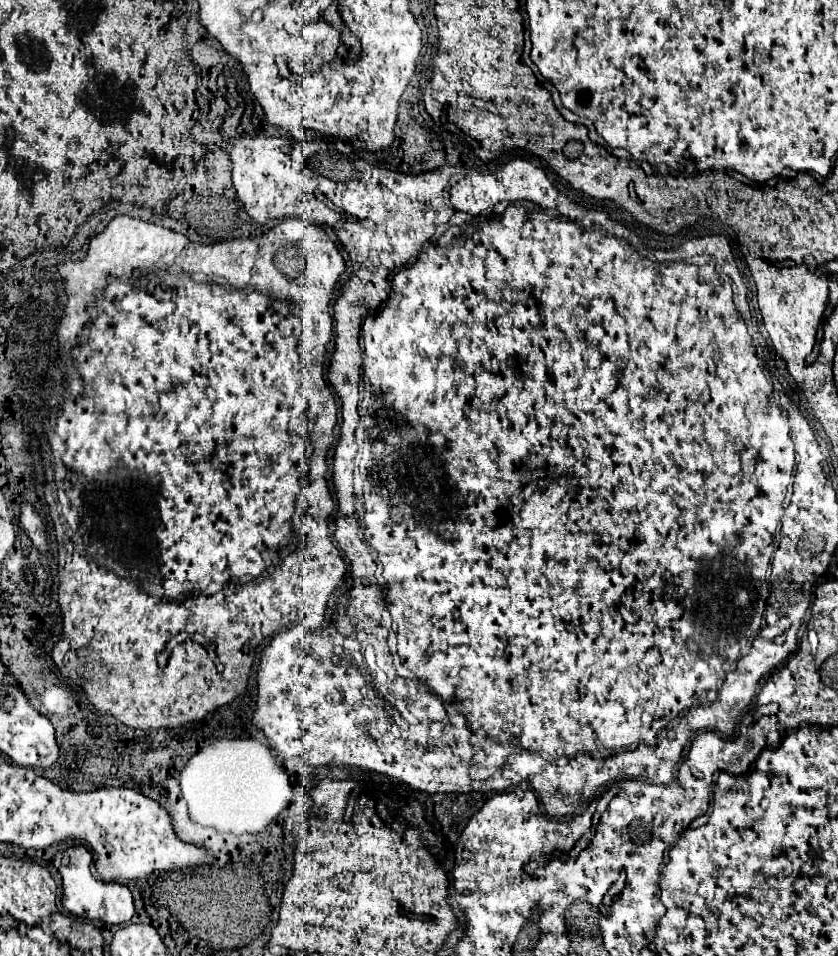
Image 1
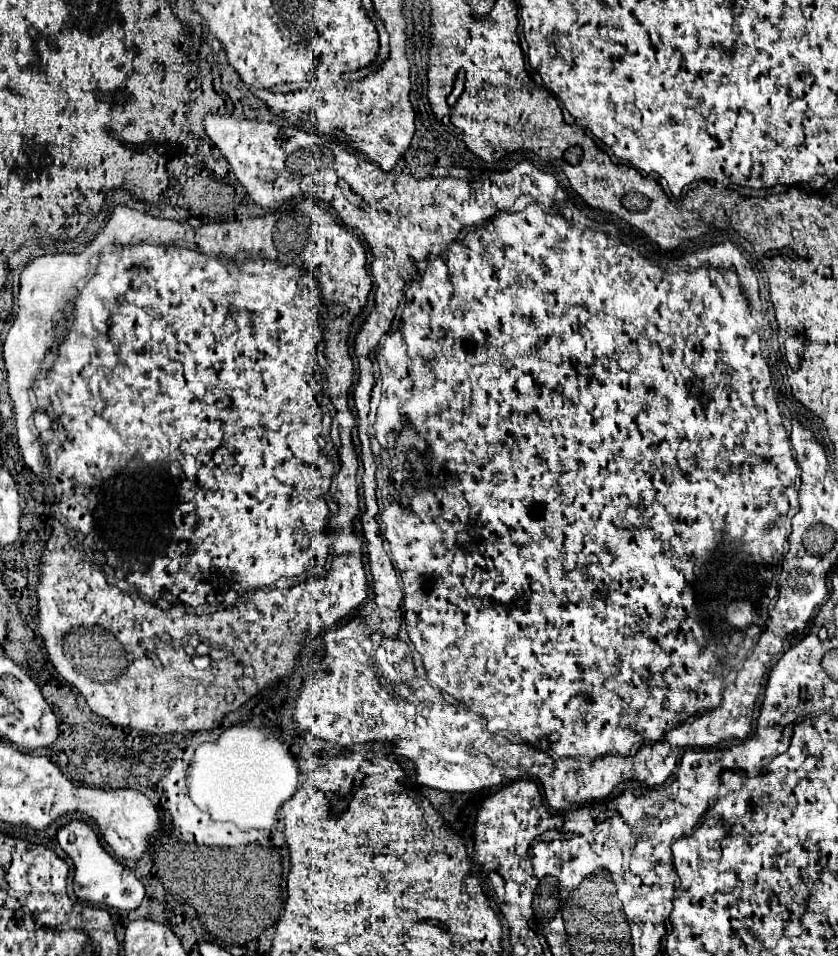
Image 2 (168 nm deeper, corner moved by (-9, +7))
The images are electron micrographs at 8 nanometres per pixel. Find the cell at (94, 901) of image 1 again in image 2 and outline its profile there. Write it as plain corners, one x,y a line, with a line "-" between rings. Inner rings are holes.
71,821
63,829
59,829
57,841
75,865
75,895
77,895
77,899
93,903
93,905
107,905
107,907
113,907
119,911
135,911
141,905
143,895
145,895
143,883
135,877
135,873
129,867
115,861
103,849
97,833
89,825
81,823
81,821

